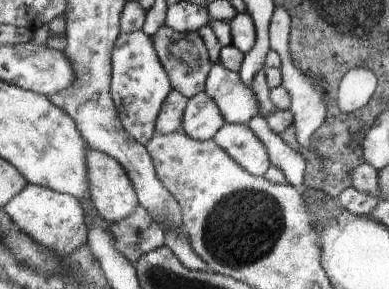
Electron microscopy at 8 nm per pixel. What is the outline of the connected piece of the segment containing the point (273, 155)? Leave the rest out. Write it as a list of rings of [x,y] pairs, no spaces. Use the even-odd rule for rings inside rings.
[[[260,114],[251,118],[245,125],[264,147],[269,166],[280,170],[285,182],[300,190],[304,186],[304,160],[301,155],[290,149],[271,128],[268,128],[265,118]]]

